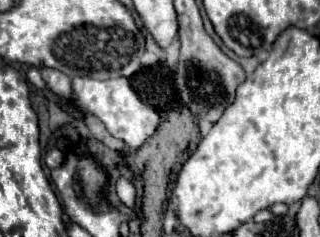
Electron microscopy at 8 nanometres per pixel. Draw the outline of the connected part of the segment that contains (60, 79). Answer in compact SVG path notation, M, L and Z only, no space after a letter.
M43 68L41 74L43 74L43 80L47 82L47 86L51 88L51 92L55 92L61 98L71 98L71 78L69 76L65 76L63 72L53 70L53 68Z

